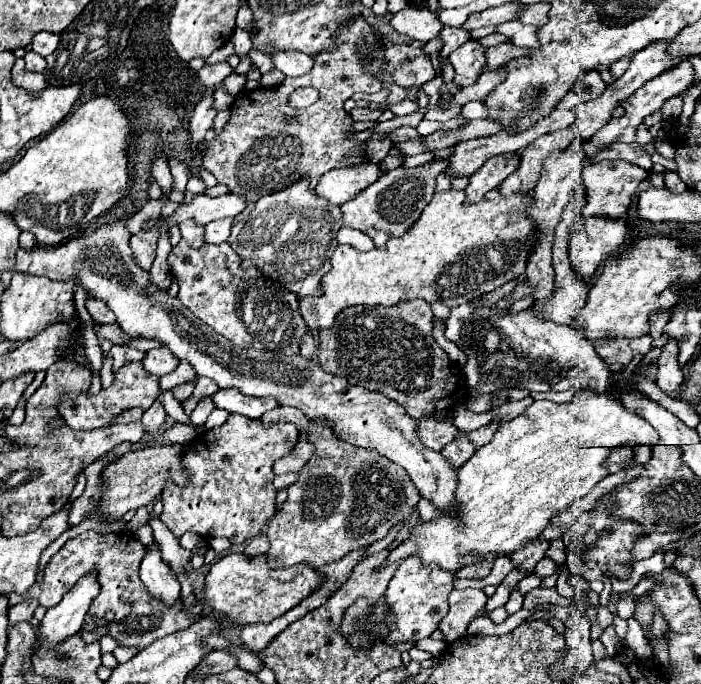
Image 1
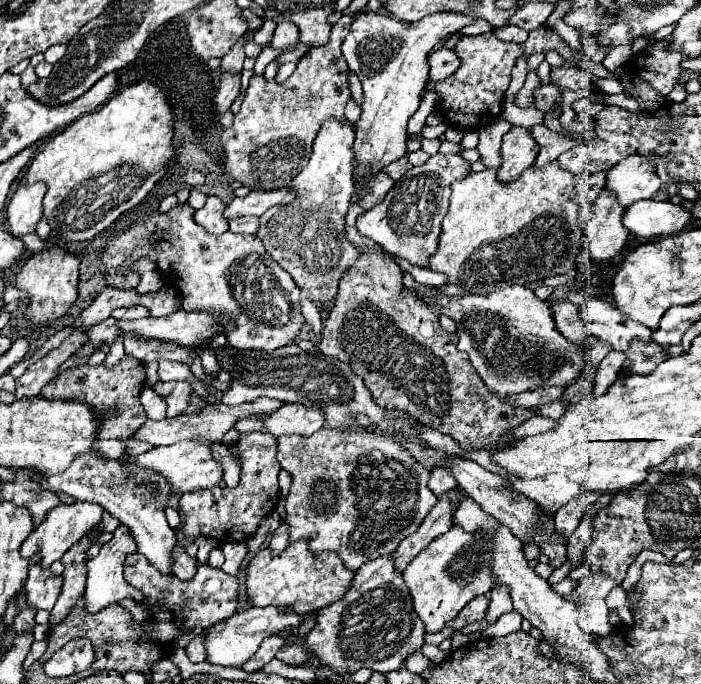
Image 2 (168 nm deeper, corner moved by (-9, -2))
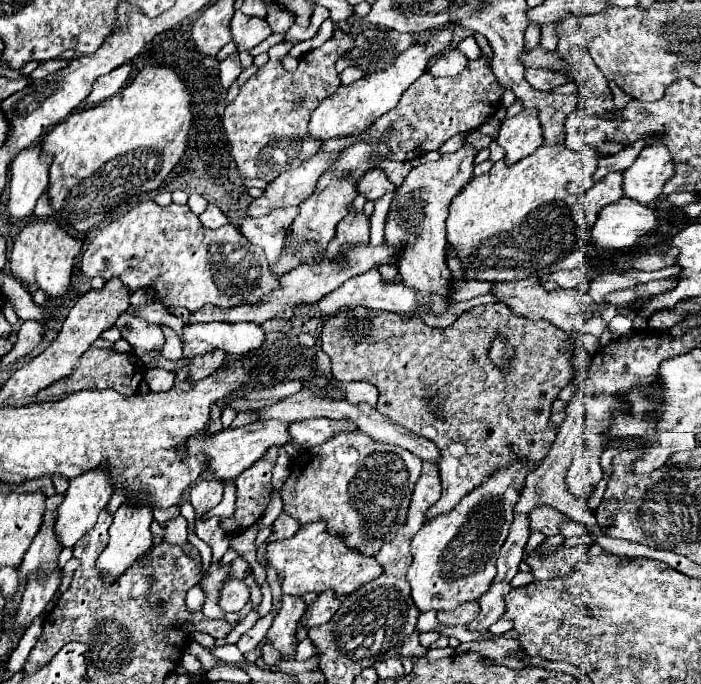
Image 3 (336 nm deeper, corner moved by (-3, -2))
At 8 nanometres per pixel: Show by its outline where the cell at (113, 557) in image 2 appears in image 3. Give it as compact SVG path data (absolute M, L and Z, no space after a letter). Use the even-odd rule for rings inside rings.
M125 504L119 506L119 510L113 516L113 524L109 528L109 544L97 558L97 568L101 570L101 578L105 582L117 582L125 574L125 570L137 560L137 556L141 556L145 550L153 546L153 534L149 530L151 522L153 514L149 514L149 510L137 510L135 506L131 508Z

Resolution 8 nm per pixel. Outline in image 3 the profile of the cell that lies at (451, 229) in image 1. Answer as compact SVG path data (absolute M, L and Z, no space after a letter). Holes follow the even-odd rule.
M541 146L521 162L507 166L505 160L493 164L483 176L473 176L467 186L453 198L447 218L447 246L459 254L465 280L515 282L525 278L541 278L557 270L575 270L583 262L583 252L589 244L585 226L577 226L573 210L585 190L593 186L593 172L597 168L597 152L573 152L559 146Z

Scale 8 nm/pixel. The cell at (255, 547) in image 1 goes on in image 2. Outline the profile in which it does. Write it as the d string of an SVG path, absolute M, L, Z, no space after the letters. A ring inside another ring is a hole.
M281 522L281 526L273 532L273 536L271 536L271 540L269 540L269 548L271 548L275 554L279 554L279 552L283 552L287 546L289 546L289 526L287 526L285 522Z

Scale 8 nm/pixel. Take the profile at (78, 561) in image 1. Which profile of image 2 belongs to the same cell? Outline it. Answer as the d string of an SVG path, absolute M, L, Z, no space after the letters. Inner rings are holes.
M131 554L127 556L127 562L125 562L125 580L131 586L139 588L149 598L145 608L151 608L153 604L157 604L157 606L165 606L177 616L183 616L185 622L179 628L195 628L197 624L201 628L209 628L215 622L231 618L231 614L237 612L239 580L235 576L225 574L223 570L211 568L209 564L201 564L197 568L197 574L189 582L181 582L177 576L159 574L159 570L155 570L155 566L151 566L147 558L143 558L143 554Z

